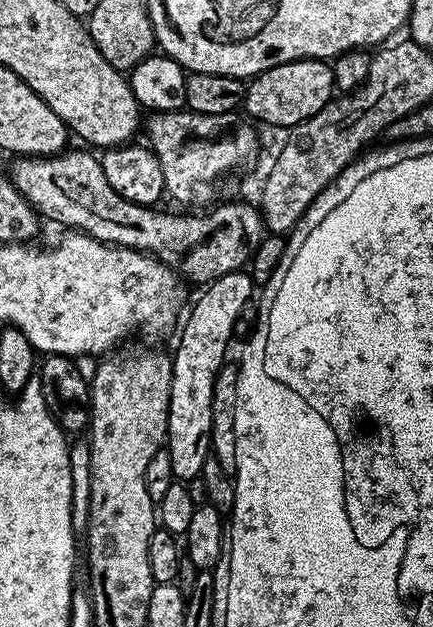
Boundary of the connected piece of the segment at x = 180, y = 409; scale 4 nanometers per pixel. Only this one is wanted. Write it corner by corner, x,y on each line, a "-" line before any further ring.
247,271
226,273
204,289
207,290
196,299
187,322
186,317
182,322
183,334
171,357
171,398
165,448
169,451
169,459
173,459
173,475
183,483
202,474
211,453
213,383
228,360
227,344
235,333
235,324
251,301
251,277

